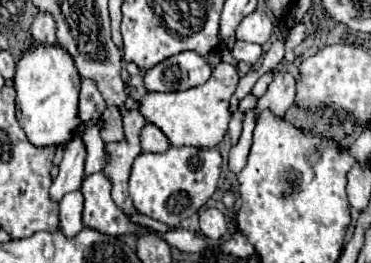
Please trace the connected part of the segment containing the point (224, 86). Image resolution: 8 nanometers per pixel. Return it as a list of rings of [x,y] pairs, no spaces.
[[[218,63],[212,71],[212,77],[204,85],[176,93],[146,93],[140,99],[140,113],[146,121],[160,127],[174,147],[216,147],[228,131],[232,117],[230,99],[236,91],[238,81],[240,77],[236,67],[232,67],[230,63]]]

